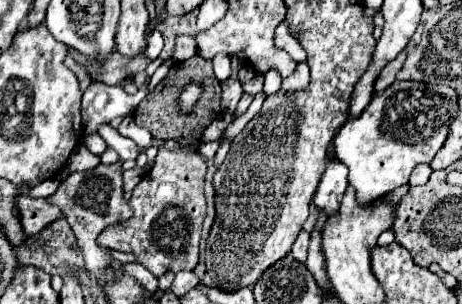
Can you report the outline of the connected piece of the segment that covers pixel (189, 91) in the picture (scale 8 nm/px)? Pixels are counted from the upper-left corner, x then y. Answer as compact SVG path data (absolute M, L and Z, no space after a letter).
M190 84L190 86L186 86L184 88L184 92L180 94L180 98L178 98L178 104L180 104L180 108L182 108L182 112L192 112L194 110L194 104L198 102L198 98L200 98L200 86L198 84Z

